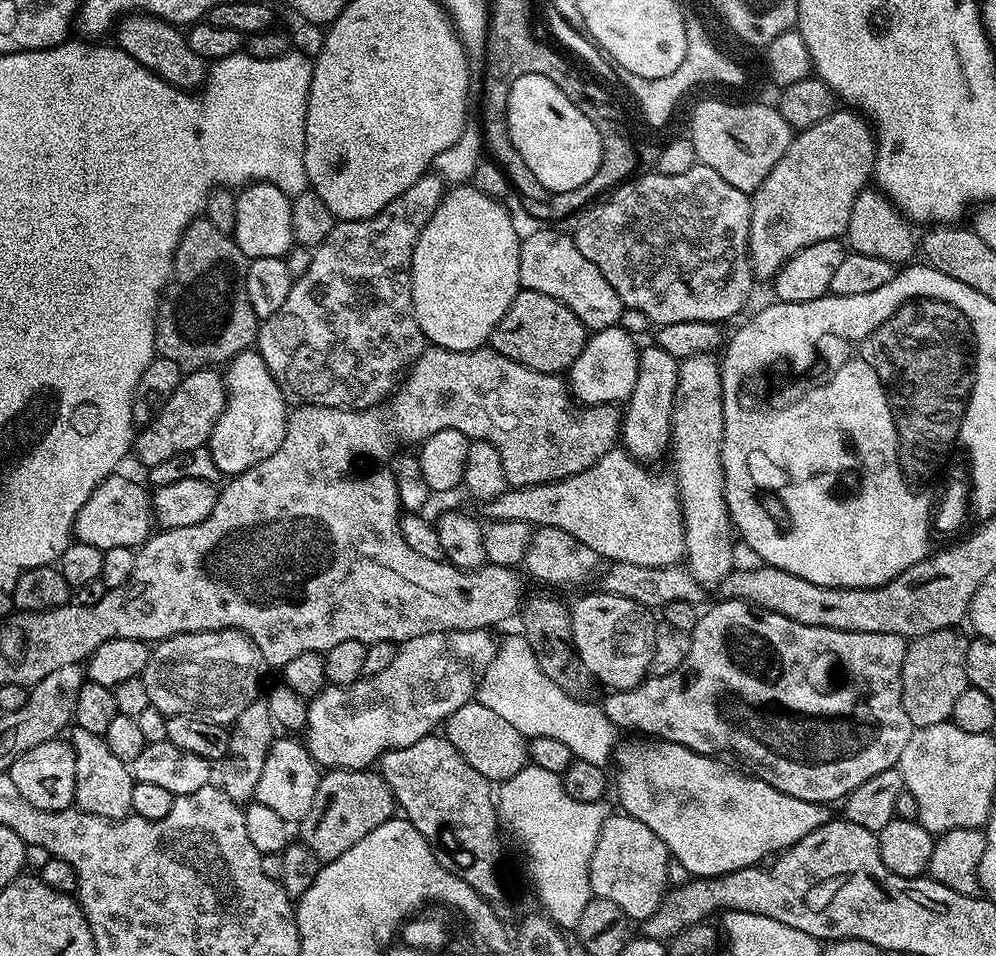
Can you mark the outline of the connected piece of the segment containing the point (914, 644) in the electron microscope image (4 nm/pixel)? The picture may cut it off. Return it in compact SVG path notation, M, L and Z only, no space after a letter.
M956 628L934 630L934 634L917 636L908 645L900 677L902 678L902 706L906 706L906 714L910 714L913 729L949 723L954 710L954 702L958 702L962 690L970 687L970 681L966 674L966 654L969 641L963 640L958 633Z

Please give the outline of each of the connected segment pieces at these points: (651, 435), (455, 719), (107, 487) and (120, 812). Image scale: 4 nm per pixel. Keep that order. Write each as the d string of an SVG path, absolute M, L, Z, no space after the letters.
M657 346L644 348L638 364L638 382L622 412L622 447L641 462L653 462L669 451L672 442L672 411L676 405L680 360Z
M478 702L462 706L462 710L454 710L454 714L450 714L443 725L442 732L460 751L462 758L466 758L466 762L470 762L470 766L474 766L474 770L478 770L478 774L482 774L487 780L509 780L530 763L529 741L524 735L514 730L510 722L498 718L494 710L486 710L486 706Z
M120 475L107 476L94 490L94 494L86 498L86 506L78 510L74 518L72 535L79 543L99 548L101 552L114 546L126 546L136 550L153 535L154 517L149 489L143 483L140 485L138 481L127 480Z
M78 727L71 729L70 743L76 759L75 807L107 820L124 820L132 815L130 798L134 795L132 769L125 761L117 758L106 746L103 736L90 734L90 730Z

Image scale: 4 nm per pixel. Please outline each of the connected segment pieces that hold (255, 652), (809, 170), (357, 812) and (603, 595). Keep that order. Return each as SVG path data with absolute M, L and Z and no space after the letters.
M219 628L213 632L183 632L159 641L151 649L143 674L148 703L164 716L197 716L206 722L231 725L257 699L260 688L260 668L265 667L258 646L237 628Z
M837 110L830 118L814 126L797 131L792 144L774 170L751 193L752 222L748 239L748 255L752 257L752 271L757 277L775 277L782 265L798 250L814 242L834 240L848 231L850 216L858 194L864 191L876 167L876 137L871 123L859 111Z
M334 768L320 777L320 785L310 814L302 822L302 843L321 860L327 862L346 854L354 842L362 842L370 830L378 830L382 822L393 819L398 805L379 771L367 768Z
M597 590L571 605L573 642L584 671L608 690L636 688L649 675L657 617L625 596Z

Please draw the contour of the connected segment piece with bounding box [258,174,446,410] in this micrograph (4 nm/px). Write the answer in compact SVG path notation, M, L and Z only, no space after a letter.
M435 174L420 176L418 182L414 182L414 186L410 186L410 190L398 194L398 198L394 198L394 202L387 204L377 216L371 216L368 220L341 220L337 222L326 239L315 248L306 274L293 279L290 294L286 294L286 302L282 302L282 307L273 314L271 320L261 323L258 333L260 357L266 362L270 374L278 382L284 399L289 405L313 404L327 408L363 410L385 403L388 397L396 391L398 377L416 363L416 359L422 355L426 347L426 341L418 326L418 318L414 314L414 306L412 305L412 255L422 230L430 222L434 210L438 210L438 206L443 202L445 191L446 185L441 176Z

